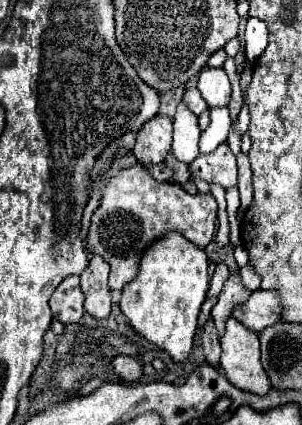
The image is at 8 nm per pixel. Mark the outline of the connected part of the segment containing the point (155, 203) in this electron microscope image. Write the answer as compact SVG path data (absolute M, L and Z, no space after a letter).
M130 166L118 172L104 188L102 202L92 216L88 230L88 248L110 264L110 288L120 292L138 272L138 262L146 246L162 234L176 230L190 242L204 248L214 238L216 200L212 194L188 194L178 182L158 182L144 166Z

